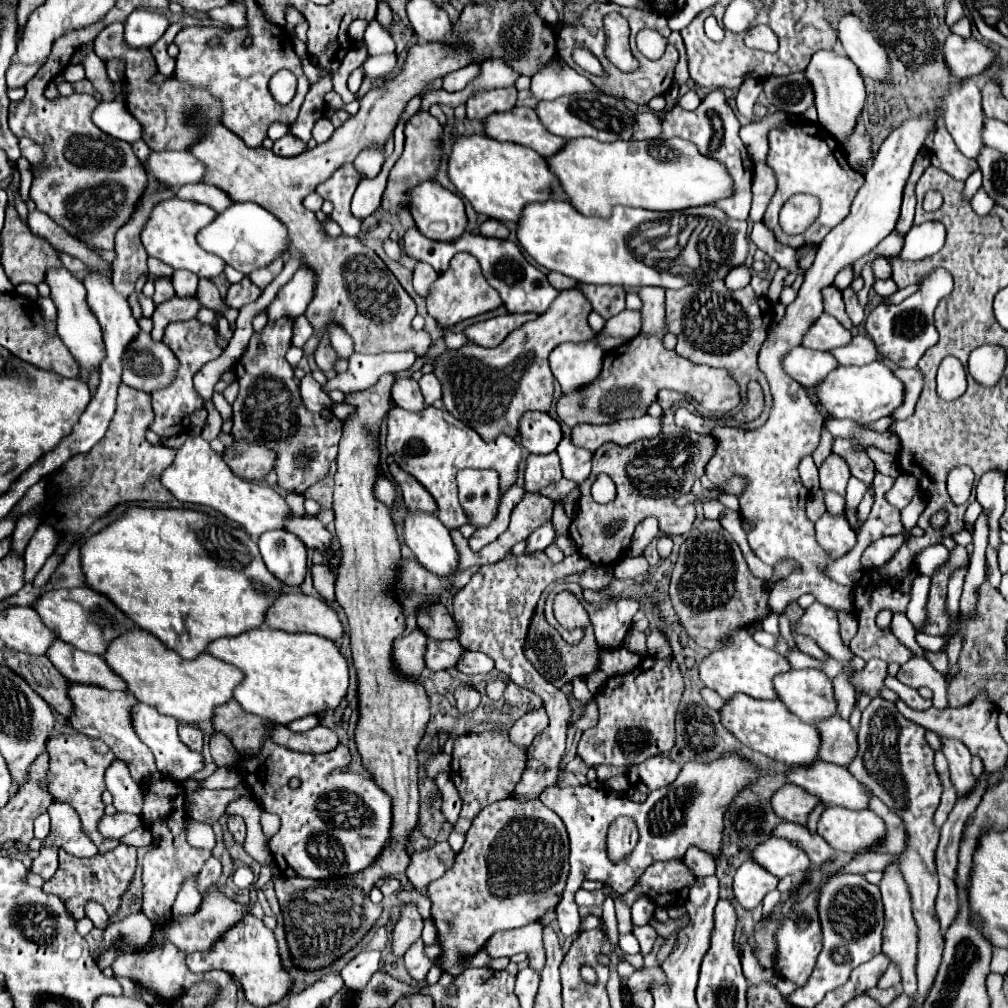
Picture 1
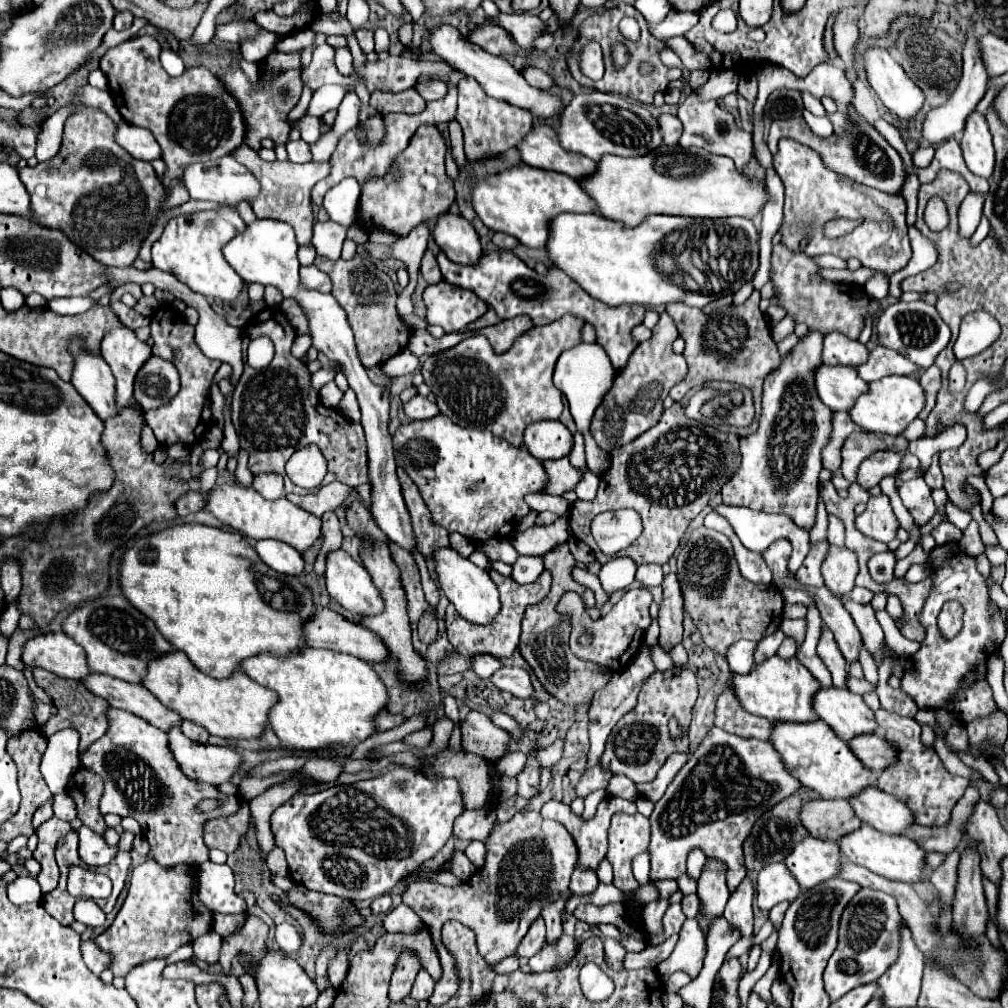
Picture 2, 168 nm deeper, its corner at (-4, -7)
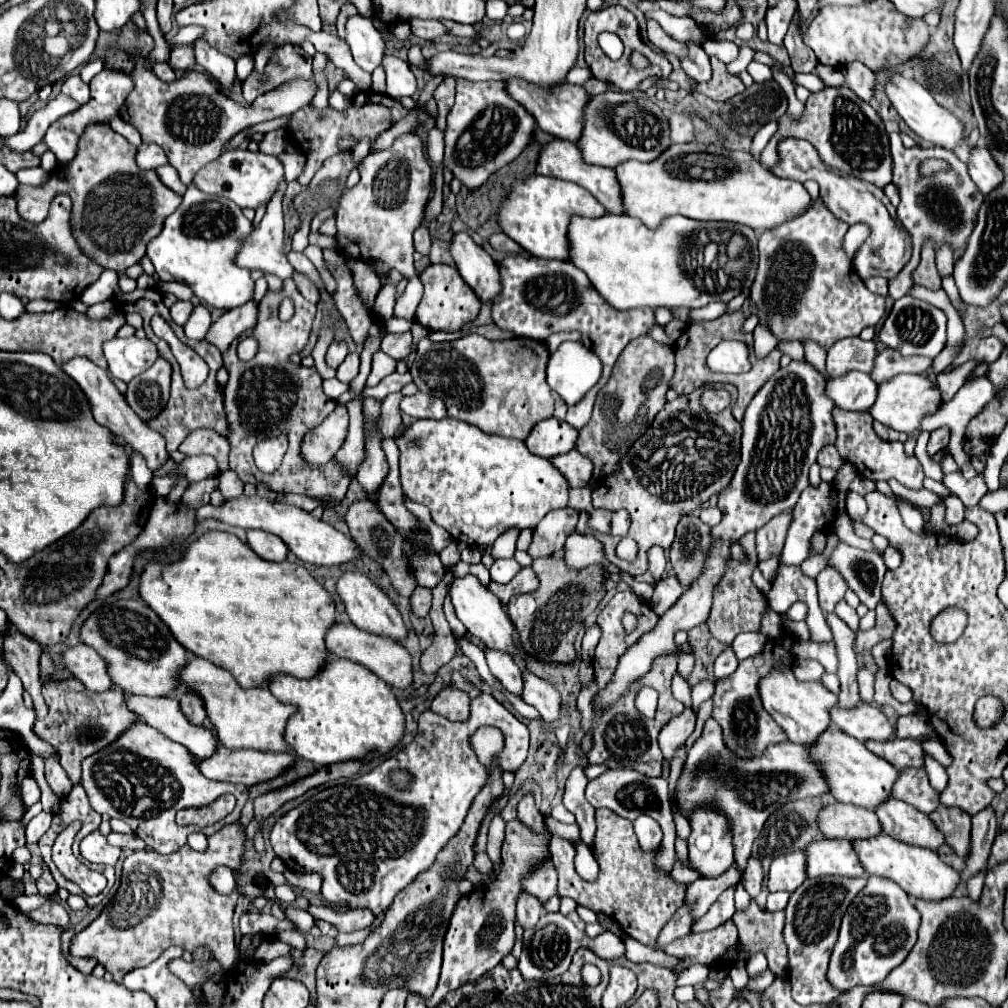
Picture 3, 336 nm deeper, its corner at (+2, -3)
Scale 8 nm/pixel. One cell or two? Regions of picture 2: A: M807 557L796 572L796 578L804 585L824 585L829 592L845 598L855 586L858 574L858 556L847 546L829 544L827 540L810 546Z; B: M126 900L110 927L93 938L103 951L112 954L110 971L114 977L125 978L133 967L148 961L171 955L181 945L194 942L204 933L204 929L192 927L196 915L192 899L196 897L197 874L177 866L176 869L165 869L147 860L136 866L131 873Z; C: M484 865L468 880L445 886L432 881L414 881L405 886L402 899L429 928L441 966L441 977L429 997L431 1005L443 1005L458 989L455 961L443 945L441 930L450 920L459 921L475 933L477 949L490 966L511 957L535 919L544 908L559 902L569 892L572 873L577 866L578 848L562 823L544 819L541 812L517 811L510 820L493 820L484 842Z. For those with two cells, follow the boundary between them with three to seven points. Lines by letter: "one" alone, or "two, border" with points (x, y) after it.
A: two, border (829, 544), (820, 565), (823, 584)
B: one
C: one

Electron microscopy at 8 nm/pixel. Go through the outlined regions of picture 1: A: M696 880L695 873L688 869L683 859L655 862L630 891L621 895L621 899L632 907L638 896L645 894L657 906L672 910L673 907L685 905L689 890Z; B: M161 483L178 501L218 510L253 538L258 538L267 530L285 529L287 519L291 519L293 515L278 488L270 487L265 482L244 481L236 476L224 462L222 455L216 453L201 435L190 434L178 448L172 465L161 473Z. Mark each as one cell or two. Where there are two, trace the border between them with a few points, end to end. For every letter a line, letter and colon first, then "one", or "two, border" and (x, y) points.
A: one
B: one

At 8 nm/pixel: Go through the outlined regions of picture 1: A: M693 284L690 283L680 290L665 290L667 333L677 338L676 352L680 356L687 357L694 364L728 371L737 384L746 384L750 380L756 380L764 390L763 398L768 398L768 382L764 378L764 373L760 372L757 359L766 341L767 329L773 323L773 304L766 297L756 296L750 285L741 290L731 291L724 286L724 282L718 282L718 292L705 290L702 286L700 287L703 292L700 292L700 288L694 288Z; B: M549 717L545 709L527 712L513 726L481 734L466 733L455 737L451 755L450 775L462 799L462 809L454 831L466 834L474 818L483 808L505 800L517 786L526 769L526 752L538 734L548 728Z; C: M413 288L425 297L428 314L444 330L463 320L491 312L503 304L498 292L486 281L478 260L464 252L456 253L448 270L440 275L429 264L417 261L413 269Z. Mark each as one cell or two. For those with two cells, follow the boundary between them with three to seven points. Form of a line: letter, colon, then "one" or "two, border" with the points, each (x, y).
A: one
B: two, border (508, 728), (509, 739), (526, 751)
C: two, border (438, 274), (427, 290), (426, 296)

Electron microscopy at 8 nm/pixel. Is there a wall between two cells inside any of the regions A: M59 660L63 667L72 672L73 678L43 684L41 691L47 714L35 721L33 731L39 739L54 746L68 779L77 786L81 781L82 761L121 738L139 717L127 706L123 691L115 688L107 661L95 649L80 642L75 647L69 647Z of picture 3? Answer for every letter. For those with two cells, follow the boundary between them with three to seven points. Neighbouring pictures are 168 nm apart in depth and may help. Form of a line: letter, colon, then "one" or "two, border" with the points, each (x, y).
A: two, border (73, 678), (77, 678), (88, 690), (95, 692), (103, 692), (114, 688)

